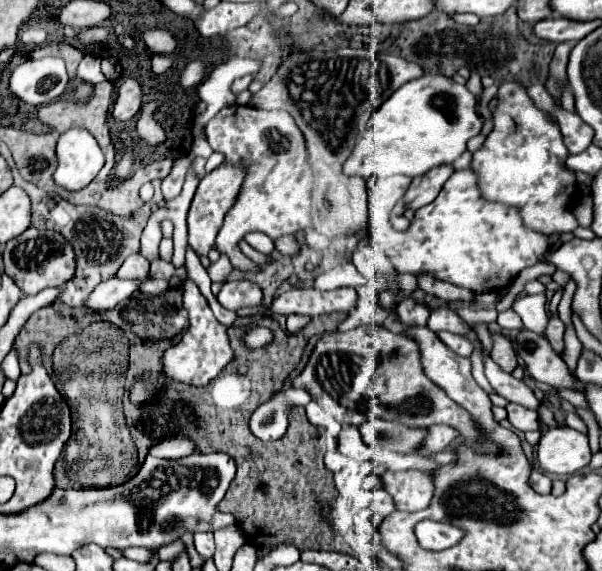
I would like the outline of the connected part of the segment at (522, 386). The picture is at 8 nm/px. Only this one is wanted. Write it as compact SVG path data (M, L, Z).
M480 349L480 353L482 353L482 359L484 359L484 375L490 381L490 385L494 387L494 391L498 395L502 395L504 399L512 401L512 403L518 403L526 409L538 411L540 401L534 397L532 389L524 381L518 381L510 373L502 371L484 349Z

